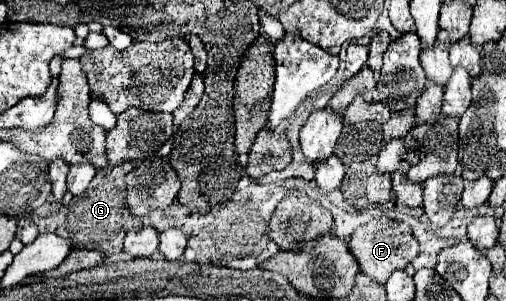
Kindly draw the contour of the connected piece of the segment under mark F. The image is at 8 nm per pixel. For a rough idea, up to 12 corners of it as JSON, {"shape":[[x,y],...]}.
{"shape":[[378,216],[356,228],[350,250],[380,284],[406,268],[418,240],[406,222]]}

